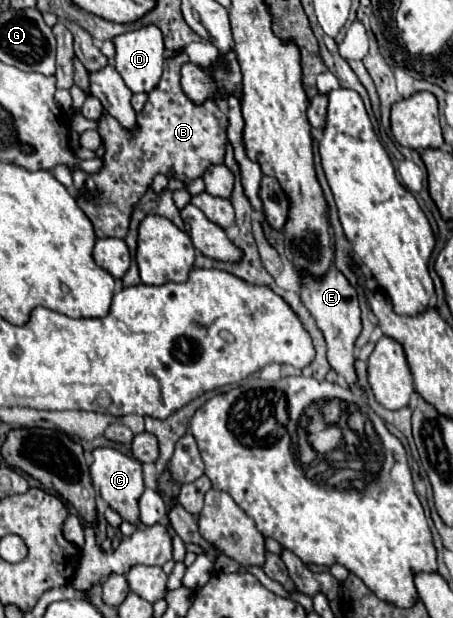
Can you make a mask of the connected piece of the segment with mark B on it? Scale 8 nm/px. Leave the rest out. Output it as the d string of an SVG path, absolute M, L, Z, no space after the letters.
M186 49L164 59L164 75L156 91L148 95L142 111L137 113L138 127L134 131L124 129L106 111L100 117L98 133L106 147L104 167L100 173L86 179L86 187L100 189L100 195L94 201L78 197L80 209L92 221L98 239L126 237L132 209L158 173L176 177L188 185L192 179L202 177L210 165L220 165L224 161L224 147L228 141L226 109L222 101L218 103L216 99L206 99L202 105L196 105L192 99L188 99L180 85L180 69L184 63L188 63Z

